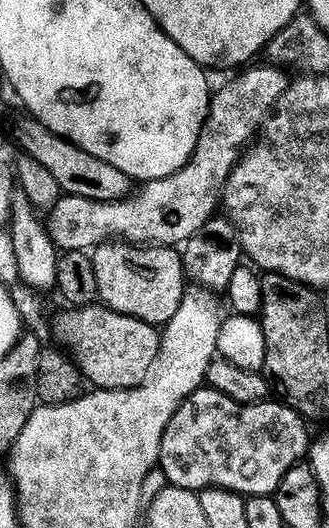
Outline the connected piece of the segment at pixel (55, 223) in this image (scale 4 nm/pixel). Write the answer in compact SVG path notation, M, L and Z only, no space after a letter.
M275 64L249 65L241 69L237 78L215 87L208 103L208 117L192 154L170 176L151 178L137 185L126 197L113 202L90 200L86 196L61 193L60 198L46 214L46 227L52 245L61 251L87 251L117 239L128 244L179 247L195 236L218 210L220 191L234 164L246 147L259 134L261 126L286 92L290 81L287 69Z

